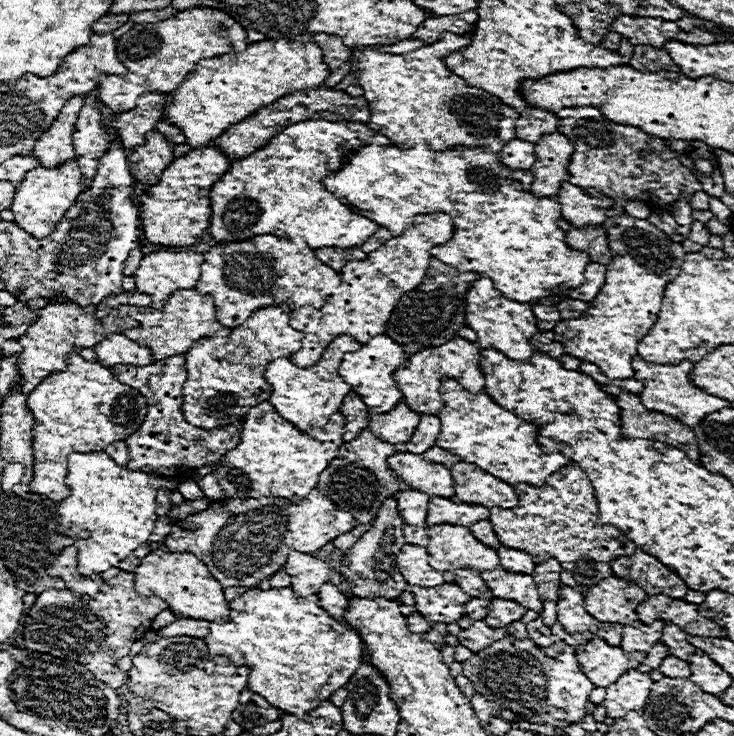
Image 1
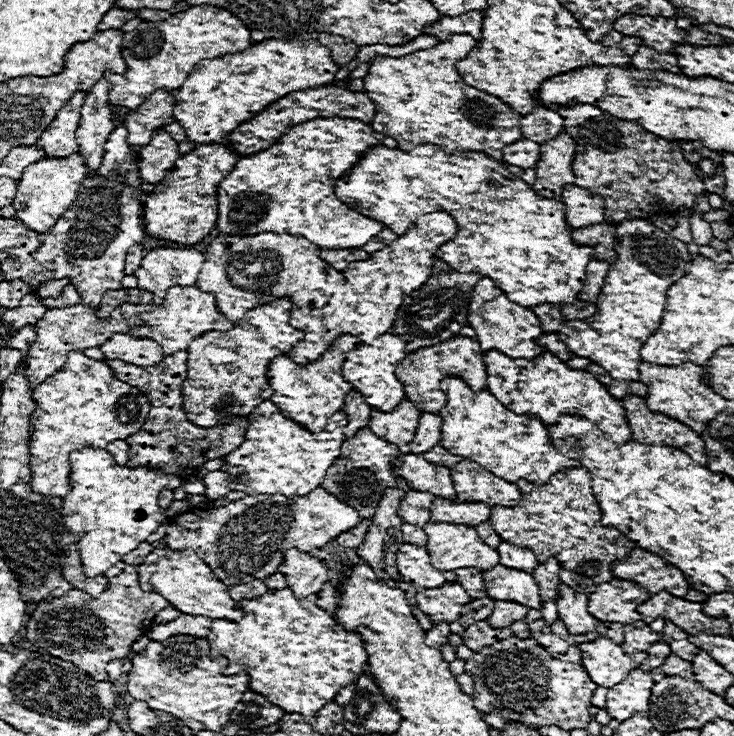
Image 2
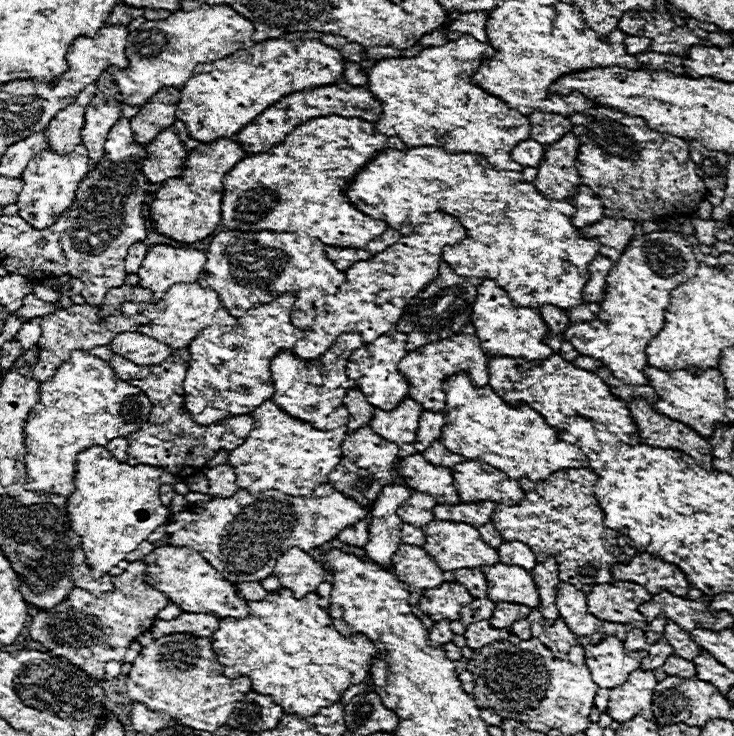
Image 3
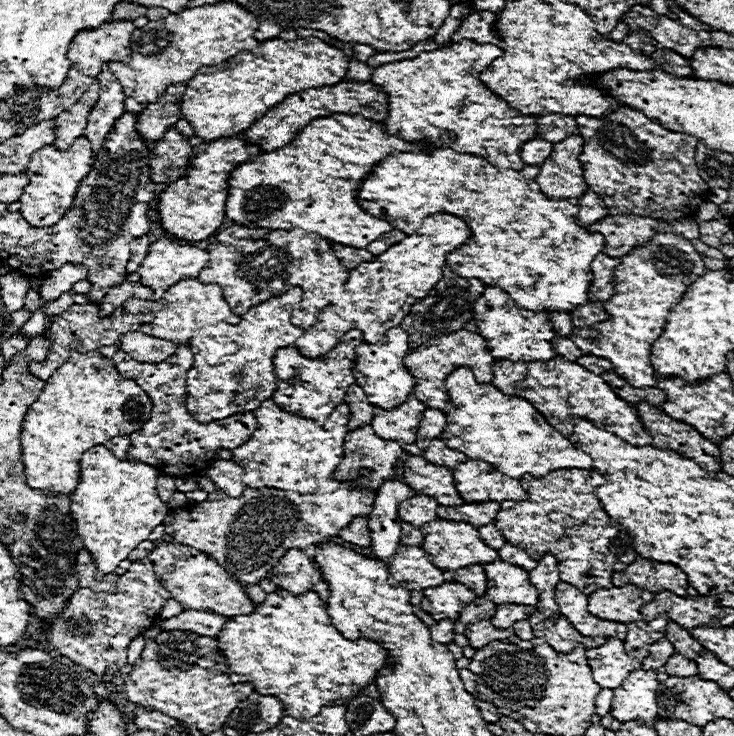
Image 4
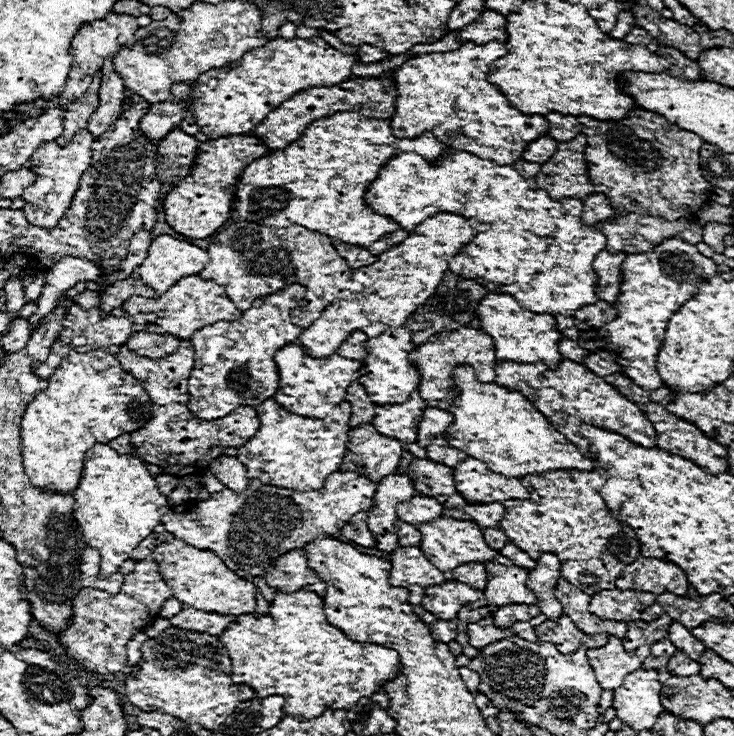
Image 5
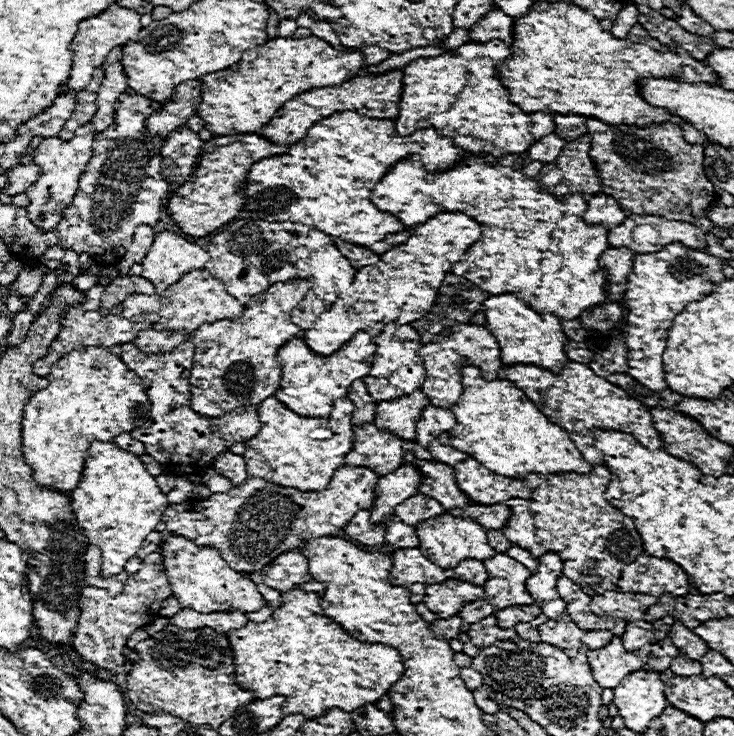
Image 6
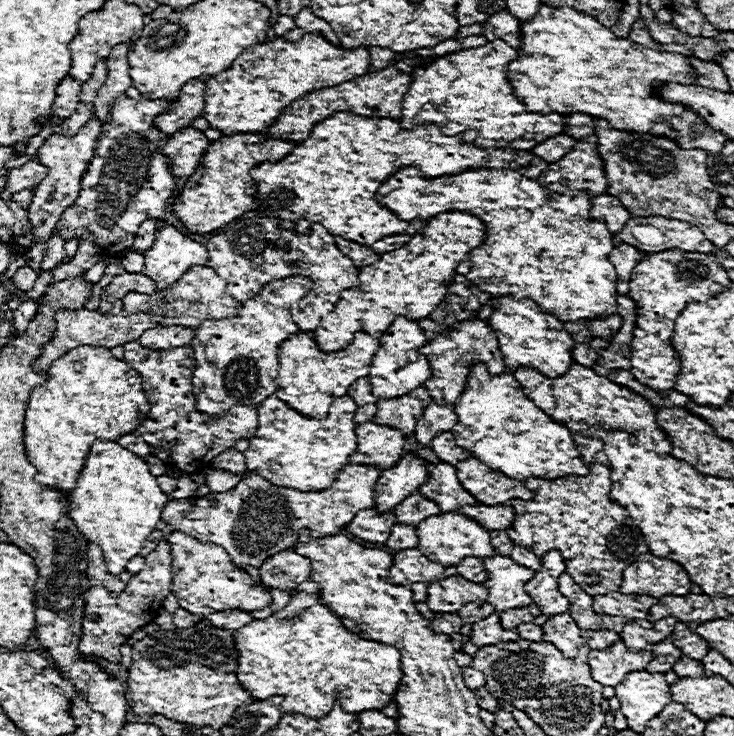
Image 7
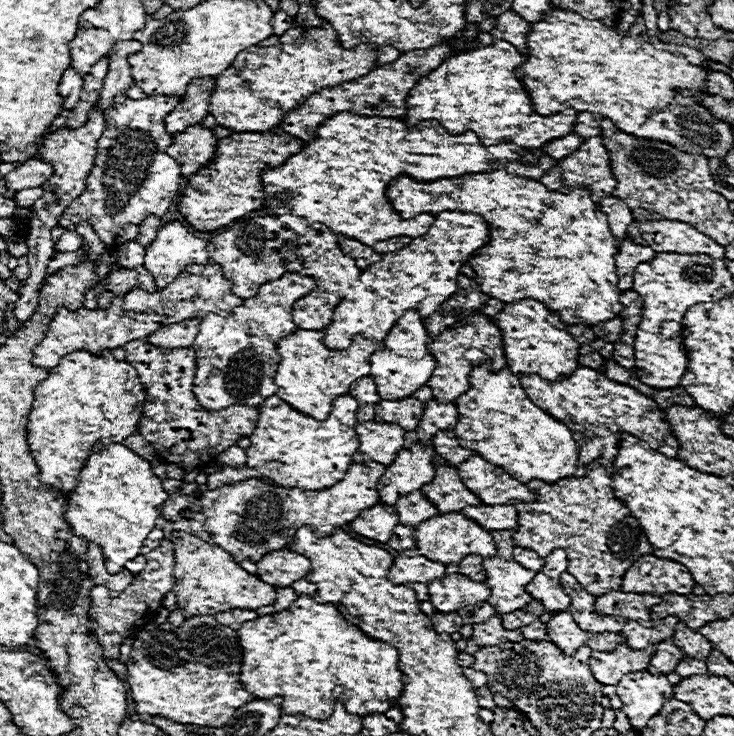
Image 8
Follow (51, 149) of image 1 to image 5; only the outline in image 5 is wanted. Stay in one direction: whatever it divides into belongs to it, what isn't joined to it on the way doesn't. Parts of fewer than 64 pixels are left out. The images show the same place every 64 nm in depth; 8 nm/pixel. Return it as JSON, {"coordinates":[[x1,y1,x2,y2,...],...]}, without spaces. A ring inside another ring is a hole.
{"coordinates":[[100,72,96,74,96,78,92,80,92,86,76,100,68,106,68,114,66,114,66,120,64,120,64,130,62,130,62,136,56,138,56,142,60,146,66,146,68,140,72,140,72,136,78,132,78,130,84,130,86,124,88,124,88,118,92,116,92,112,96,110,96,102,98,102,98,88,100,88]]}

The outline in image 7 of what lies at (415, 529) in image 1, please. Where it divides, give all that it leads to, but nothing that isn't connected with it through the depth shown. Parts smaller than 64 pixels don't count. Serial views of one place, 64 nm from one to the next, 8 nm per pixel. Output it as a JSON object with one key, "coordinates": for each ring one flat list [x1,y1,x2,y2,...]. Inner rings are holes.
{"coordinates":[[392,526,392,534,386,542,386,546,394,548,394,550,406,550,408,546,418,546,418,536,414,526]]}

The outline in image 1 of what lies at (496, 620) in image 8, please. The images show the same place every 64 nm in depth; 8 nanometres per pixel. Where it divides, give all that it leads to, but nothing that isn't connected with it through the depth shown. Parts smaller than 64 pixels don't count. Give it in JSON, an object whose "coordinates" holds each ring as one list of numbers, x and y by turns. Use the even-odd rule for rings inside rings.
{"coordinates":[[478,620,468,630,462,630,458,634,458,640,462,646,470,648,472,652,480,652,504,636,508,636,506,628,490,628,484,620]]}

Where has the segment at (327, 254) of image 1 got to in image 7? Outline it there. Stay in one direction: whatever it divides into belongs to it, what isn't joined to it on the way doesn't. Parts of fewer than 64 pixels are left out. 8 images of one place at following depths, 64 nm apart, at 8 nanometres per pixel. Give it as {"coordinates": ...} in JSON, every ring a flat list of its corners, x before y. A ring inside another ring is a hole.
{"coordinates":[[340,236,336,238,336,246,340,248,340,252,342,252,344,256,348,256,348,258,354,262,356,268,360,268,360,266,370,266,370,264,374,264,374,262,380,260,380,254,376,254,372,248,360,246,358,242,348,242,348,240,340,238]]}

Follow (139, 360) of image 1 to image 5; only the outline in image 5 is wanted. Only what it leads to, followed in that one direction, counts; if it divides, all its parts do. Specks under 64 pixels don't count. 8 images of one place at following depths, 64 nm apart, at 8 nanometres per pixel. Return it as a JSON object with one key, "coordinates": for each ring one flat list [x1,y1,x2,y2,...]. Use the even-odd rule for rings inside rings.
{"coordinates":[[136,332,126,342,138,354,148,354,150,358,164,358,164,354,172,354,180,344,180,338,168,334,154,334,154,332]]}

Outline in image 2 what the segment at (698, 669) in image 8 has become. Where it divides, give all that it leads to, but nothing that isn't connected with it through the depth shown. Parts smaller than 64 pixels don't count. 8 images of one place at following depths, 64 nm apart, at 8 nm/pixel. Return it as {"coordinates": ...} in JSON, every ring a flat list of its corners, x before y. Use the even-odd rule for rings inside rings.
{"coordinates":[[670,654,666,662,660,666,666,676,682,676,682,678,692,678,692,662,676,658,676,654]]}

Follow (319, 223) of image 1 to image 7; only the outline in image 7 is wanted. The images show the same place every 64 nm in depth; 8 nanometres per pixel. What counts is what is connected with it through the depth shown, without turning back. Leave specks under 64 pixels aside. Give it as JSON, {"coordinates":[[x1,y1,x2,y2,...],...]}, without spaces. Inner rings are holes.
{"coordinates":[[336,112,330,118,324,118,320,124,316,124,312,130,312,136,300,142,296,150,292,150,292,154,288,154,284,160,276,164,262,162,260,166,252,170,252,178,256,180,256,186,258,186,256,204,258,204,258,210,264,212,264,216,268,218,288,218,288,220,304,218,310,222,320,222,332,236,342,236,352,242,372,246,376,240,382,240,394,234,416,236,428,224,428,220,420,220,420,218,412,222,404,222,392,210,388,210,376,200,376,192,380,184,386,182,400,168,414,166,420,170,424,178,460,174,470,168,510,168,532,180,540,178,540,174,544,174,544,170,548,168,548,162,536,156,532,150,514,150,514,148,482,150,474,146,474,140,476,140,474,132,446,136,440,132,440,126,436,124,422,124,422,126,416,126,414,130,404,130,400,128,400,122,392,122,392,118,364,118,352,112]]}

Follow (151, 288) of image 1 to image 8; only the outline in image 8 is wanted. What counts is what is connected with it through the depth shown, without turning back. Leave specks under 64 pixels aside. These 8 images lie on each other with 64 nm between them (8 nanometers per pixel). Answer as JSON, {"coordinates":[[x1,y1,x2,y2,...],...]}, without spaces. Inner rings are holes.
{"coordinates":[[172,220,156,232,156,238,146,248,144,268,152,274,156,286,164,288,184,266,208,262,206,244,206,240,196,238,182,222]]}

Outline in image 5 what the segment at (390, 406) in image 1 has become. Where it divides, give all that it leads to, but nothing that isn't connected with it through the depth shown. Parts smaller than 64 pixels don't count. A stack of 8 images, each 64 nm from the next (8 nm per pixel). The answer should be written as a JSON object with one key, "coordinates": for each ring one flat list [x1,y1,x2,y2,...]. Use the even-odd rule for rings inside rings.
{"coordinates":[[406,326,386,330,378,338,364,342,364,346,368,348,368,356,364,360,364,374,360,376,360,384,366,388,370,400,374,404,392,404,392,402,408,400,408,396,420,384,420,372,414,366,414,362,410,362,408,358,410,352,416,350,412,342,412,332]]}

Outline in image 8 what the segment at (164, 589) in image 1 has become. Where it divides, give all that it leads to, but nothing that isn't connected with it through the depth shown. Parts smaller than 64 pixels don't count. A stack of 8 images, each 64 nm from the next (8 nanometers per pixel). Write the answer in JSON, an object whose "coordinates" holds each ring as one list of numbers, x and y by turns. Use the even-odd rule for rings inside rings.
{"coordinates":[[176,530,168,534,168,540,174,544,174,556,176,556,176,570,174,570,176,586,172,592,178,598,178,610,186,618,200,614,228,612,230,608,256,610,260,606,274,604,276,586,262,582,254,574,248,574,244,568,240,568,238,562,232,560,232,556,224,548]]}

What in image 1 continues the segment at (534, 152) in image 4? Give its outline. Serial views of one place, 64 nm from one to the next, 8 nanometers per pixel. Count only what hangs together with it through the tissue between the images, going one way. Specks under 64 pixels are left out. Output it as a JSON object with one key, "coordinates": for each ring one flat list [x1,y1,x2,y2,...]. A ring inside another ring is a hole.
{"coordinates":[[514,138,512,142,508,142,502,148,502,152,498,154,498,158,500,158,502,164,506,164,512,170,516,170,516,168,518,170,530,170,532,162,536,160,536,156,534,156,534,144]]}

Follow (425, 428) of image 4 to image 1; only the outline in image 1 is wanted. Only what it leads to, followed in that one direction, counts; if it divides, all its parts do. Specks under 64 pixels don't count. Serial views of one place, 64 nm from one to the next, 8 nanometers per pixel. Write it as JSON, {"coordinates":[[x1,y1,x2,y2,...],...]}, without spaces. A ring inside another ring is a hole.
{"coordinates":[[420,414,420,424,414,430,410,442,396,446,398,450,408,450,412,454,424,454,424,450,432,448,436,444,436,438,440,434,440,418,432,414]]}

